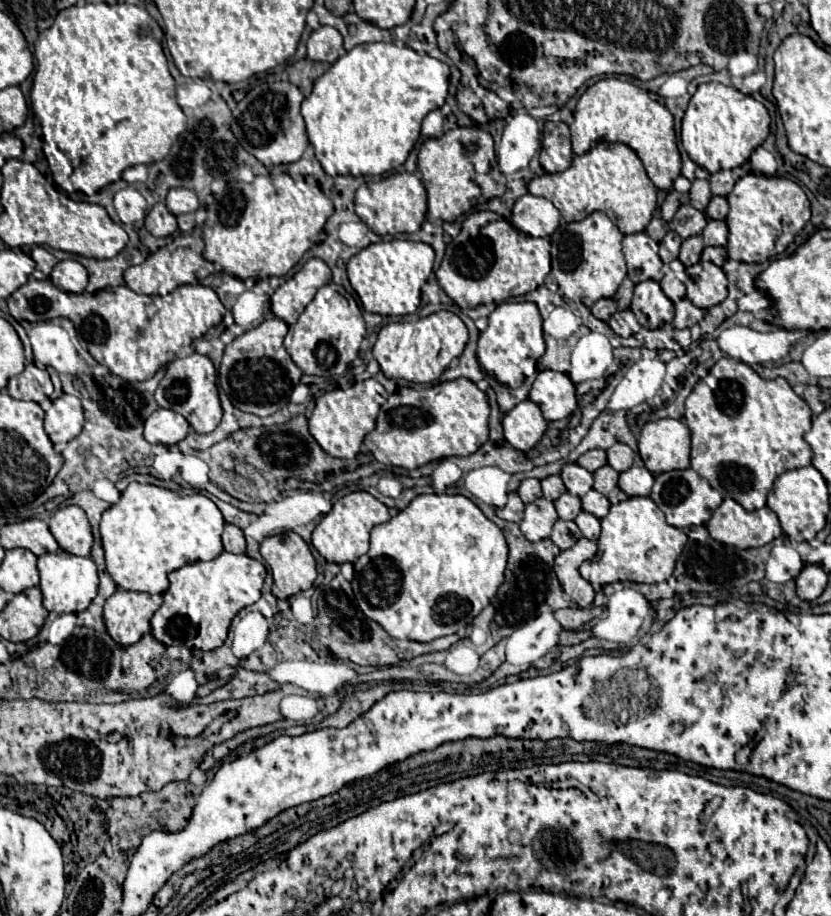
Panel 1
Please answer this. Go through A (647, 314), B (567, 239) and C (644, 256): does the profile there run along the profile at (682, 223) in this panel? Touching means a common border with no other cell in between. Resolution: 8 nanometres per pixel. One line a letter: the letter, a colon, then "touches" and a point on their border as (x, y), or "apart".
A: apart
B: apart
C: apart

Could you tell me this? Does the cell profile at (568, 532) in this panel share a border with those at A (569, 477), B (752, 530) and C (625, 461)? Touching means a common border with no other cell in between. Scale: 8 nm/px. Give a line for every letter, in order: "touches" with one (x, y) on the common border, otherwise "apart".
A: apart
B: apart
C: apart

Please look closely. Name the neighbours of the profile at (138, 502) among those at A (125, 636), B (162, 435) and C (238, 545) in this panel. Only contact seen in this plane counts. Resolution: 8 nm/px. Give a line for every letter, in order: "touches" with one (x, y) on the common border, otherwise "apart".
A: touches (139, 591)
B: apart
C: touches (220, 537)

